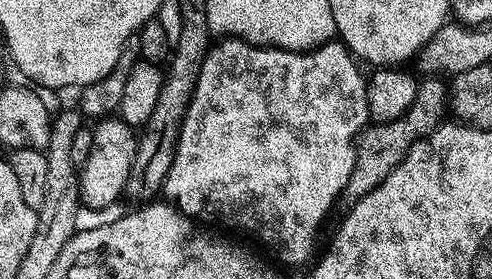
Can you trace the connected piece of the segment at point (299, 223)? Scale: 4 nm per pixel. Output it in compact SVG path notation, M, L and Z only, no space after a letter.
M230 37L220 38L208 51L201 65L201 77L197 77L197 89L183 118L183 128L179 130L173 165L169 169L167 180L163 182L162 194L186 215L199 217L204 211L207 215L220 215L225 222L232 223L243 231L252 231L259 235L261 242L268 243L279 254L283 263L305 262L315 249L315 238L319 235L323 218L330 213L335 198L346 190L355 164L357 136L369 123L367 79L359 72L358 66L360 67L360 64L355 56L339 41L325 43L313 51L302 52L283 51L279 47L257 47Z

